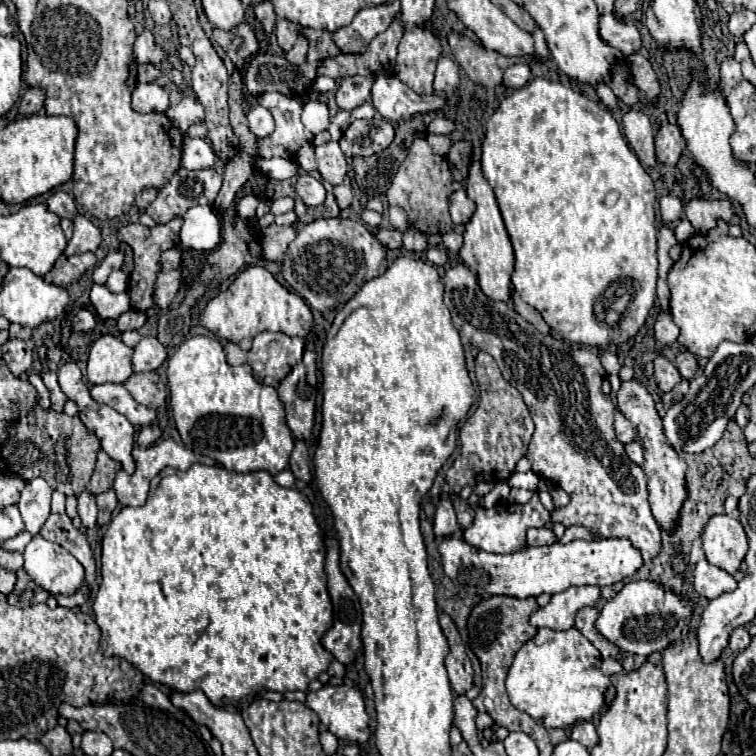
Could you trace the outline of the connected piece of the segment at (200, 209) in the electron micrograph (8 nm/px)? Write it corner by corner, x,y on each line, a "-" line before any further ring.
194,206
184,214
180,246
194,250
214,250
220,244
220,222
212,206

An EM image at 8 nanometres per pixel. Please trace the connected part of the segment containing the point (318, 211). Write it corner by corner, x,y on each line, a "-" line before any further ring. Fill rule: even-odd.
323,180
324,188
326,188
326,200
322,206
316,206
314,208
314,216
306,216
306,222
314,222
318,218
336,218
340,216
340,208
334,200
334,194
332,194
332,184

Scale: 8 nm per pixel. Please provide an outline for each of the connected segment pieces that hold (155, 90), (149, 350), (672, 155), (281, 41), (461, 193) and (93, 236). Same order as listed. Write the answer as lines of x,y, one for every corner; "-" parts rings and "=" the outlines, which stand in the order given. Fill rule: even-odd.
138,84
132,94
132,108
136,112
166,112
170,106
168,92
158,84
=
142,338
134,346
134,354
132,354
134,372
158,370
164,360
166,360
166,348
158,342
158,338
=
664,124
656,134
656,160
662,164
676,164
682,152
682,134
674,124
=
278,18
278,20
276,20
276,38
278,38
278,46
280,46
284,52
290,50
290,48
296,44
298,32
300,32
300,28
298,28
294,22
284,20
284,18
=
456,190
450,196
450,216
454,224
466,224
474,214
474,202
468,198
466,190
=
82,214
74,218
74,236
70,238
64,254
72,256
82,252
94,252
100,246
100,230

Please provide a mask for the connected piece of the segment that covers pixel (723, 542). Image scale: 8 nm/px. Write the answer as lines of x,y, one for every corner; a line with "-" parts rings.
716,514
708,520
702,542
706,560
730,574
740,568
748,550
748,538
742,524
728,514

